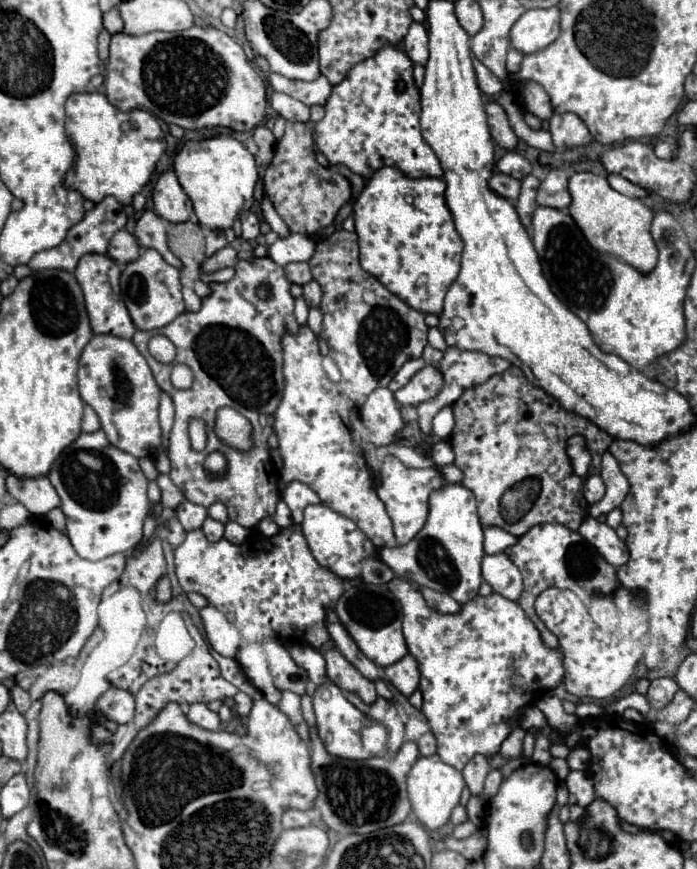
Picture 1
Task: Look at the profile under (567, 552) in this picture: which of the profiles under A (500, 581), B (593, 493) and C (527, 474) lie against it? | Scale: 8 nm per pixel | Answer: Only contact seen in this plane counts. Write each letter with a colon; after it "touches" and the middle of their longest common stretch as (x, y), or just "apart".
A: touches (518, 570)
B: apart
C: touches (551, 523)

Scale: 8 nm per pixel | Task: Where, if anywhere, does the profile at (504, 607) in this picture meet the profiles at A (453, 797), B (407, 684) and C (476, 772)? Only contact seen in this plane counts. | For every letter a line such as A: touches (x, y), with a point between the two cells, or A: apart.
A: touches (448, 764)
B: touches (417, 667)
C: touches (474, 757)

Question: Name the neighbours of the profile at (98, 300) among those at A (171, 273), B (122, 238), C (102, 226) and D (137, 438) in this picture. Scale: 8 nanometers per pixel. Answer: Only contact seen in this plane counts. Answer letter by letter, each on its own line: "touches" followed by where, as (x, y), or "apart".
A: touches (124, 301)
B: touches (113, 260)
C: touches (87, 254)
D: touches (113, 334)

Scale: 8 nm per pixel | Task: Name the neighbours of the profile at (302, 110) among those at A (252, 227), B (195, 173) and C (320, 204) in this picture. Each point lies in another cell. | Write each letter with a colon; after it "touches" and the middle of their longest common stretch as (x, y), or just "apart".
A: apart
B: apart
C: touches (298, 121)

